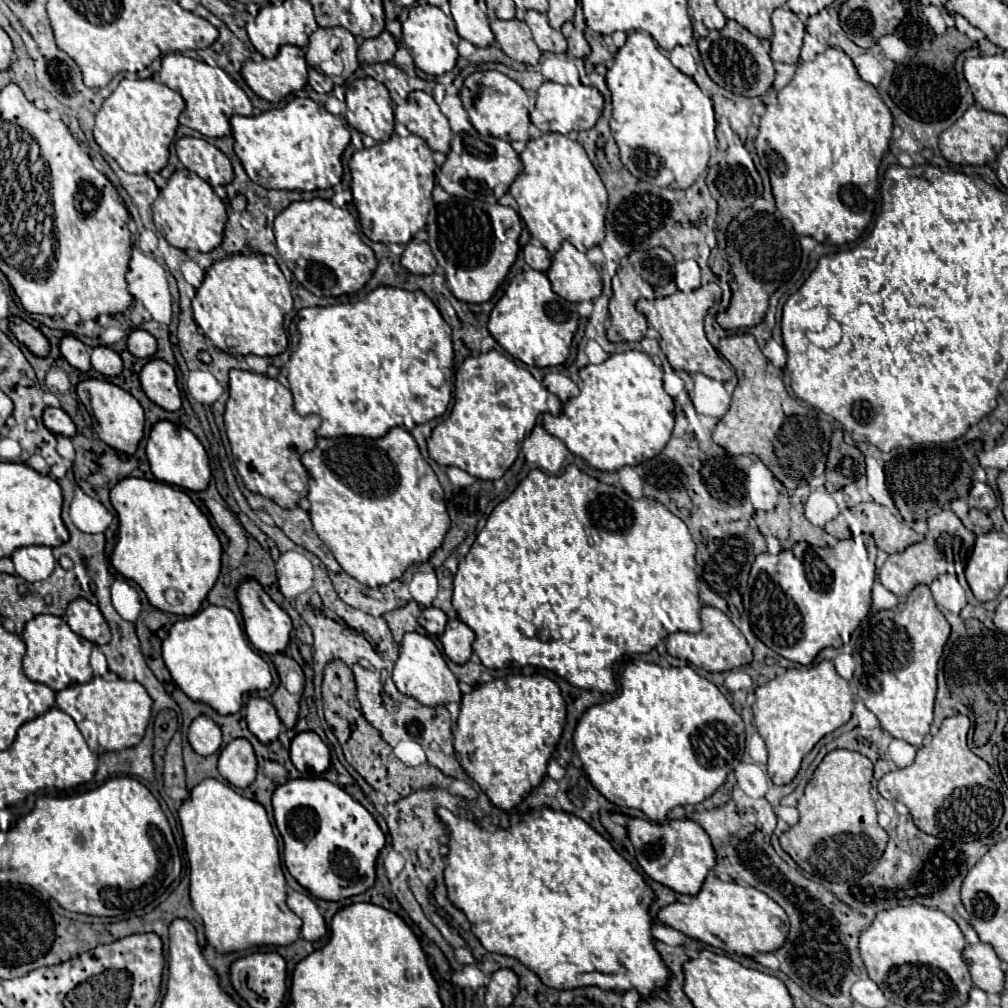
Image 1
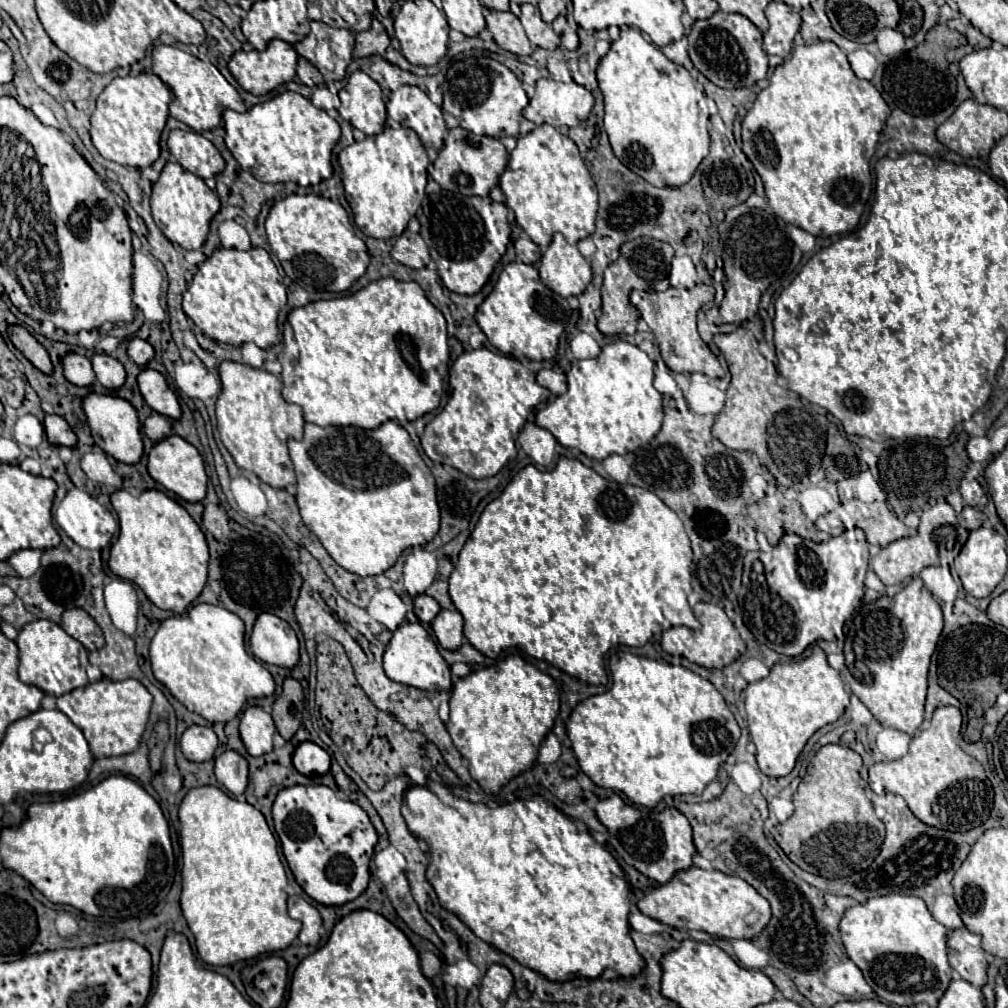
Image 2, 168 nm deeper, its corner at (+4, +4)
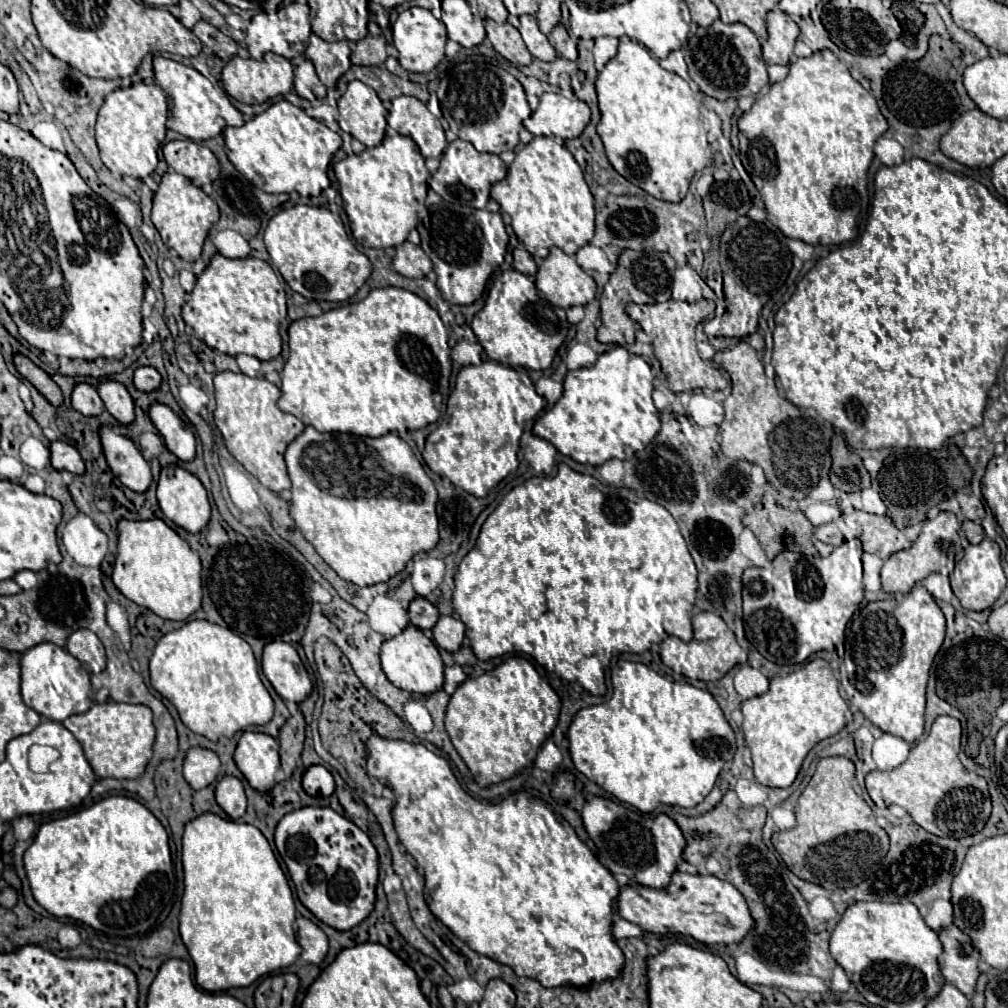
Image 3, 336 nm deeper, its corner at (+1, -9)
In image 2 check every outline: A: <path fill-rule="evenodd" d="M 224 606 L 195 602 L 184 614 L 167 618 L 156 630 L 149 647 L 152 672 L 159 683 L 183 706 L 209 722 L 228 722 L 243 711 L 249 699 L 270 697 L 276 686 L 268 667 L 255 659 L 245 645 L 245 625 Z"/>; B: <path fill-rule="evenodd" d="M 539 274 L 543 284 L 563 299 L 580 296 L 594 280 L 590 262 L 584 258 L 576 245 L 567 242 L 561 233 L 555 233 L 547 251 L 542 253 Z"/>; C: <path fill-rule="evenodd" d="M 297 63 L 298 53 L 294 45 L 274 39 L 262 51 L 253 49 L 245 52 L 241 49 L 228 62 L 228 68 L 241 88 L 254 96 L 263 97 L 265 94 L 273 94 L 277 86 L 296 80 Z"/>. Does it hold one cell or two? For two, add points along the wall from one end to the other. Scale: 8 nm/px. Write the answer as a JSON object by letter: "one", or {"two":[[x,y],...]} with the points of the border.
{"A":"one","B":"one","C":"one"}

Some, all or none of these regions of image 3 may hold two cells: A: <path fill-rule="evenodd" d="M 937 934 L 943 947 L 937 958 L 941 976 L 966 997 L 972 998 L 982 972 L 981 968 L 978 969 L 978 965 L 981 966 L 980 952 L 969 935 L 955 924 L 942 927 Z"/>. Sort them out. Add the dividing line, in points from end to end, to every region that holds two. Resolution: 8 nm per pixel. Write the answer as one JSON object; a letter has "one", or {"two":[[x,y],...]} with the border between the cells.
{"A":"one"}

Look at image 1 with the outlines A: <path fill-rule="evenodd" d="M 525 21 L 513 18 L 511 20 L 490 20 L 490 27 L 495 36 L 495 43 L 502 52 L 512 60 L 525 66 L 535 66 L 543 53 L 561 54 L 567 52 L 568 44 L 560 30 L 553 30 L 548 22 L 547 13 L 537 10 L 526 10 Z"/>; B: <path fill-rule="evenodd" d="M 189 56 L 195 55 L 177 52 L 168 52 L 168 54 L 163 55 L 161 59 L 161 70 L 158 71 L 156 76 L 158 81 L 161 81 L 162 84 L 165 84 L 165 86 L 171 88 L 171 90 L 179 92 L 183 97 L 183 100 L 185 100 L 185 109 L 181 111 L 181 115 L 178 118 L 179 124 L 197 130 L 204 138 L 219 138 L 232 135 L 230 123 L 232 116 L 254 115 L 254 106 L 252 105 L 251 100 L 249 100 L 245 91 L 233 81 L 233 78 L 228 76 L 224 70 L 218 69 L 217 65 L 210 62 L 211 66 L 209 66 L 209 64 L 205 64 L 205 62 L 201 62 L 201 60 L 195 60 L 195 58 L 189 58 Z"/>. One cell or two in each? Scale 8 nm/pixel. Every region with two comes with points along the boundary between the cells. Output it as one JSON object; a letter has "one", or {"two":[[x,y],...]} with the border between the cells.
{"A":{"two":[[524,21],[532,33],[534,42],[542,51]]},"B":"one"}

